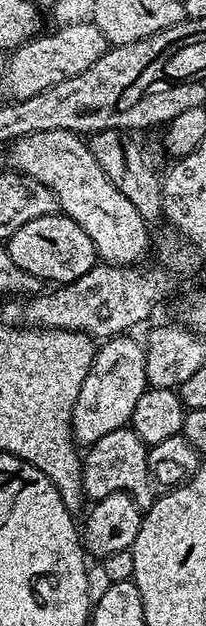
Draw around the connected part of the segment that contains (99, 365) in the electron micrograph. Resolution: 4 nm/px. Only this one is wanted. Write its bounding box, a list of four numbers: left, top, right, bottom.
[70,334,146,445]

